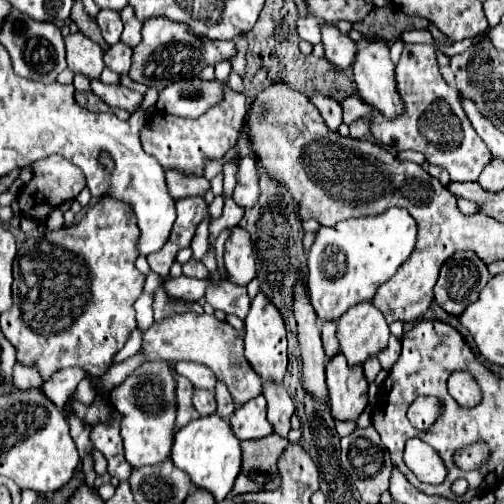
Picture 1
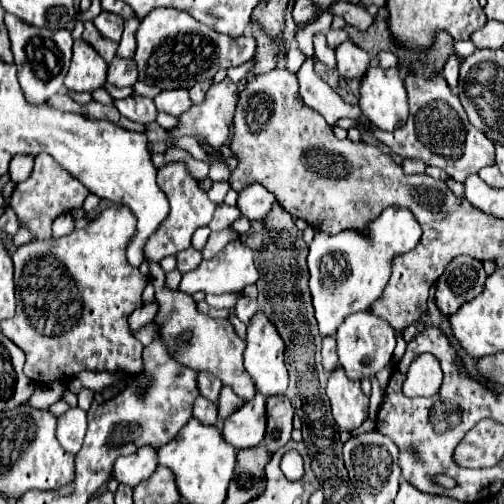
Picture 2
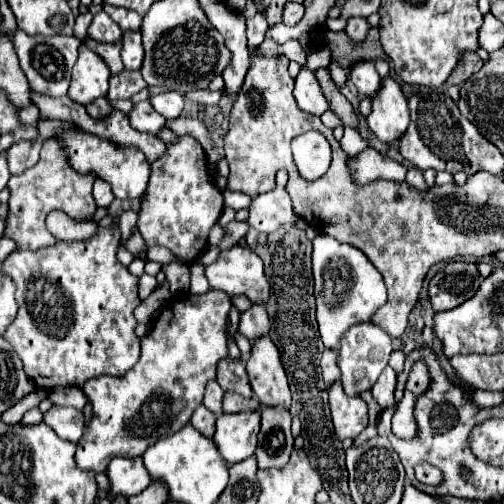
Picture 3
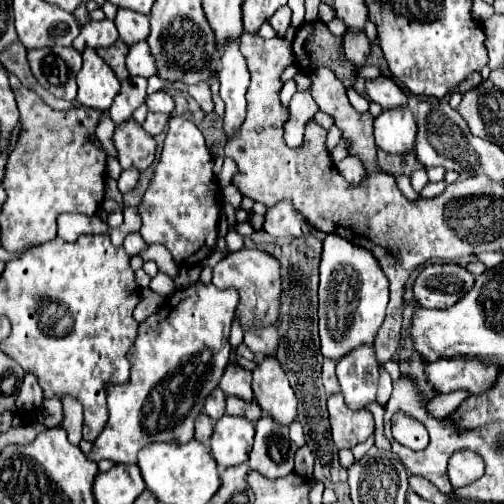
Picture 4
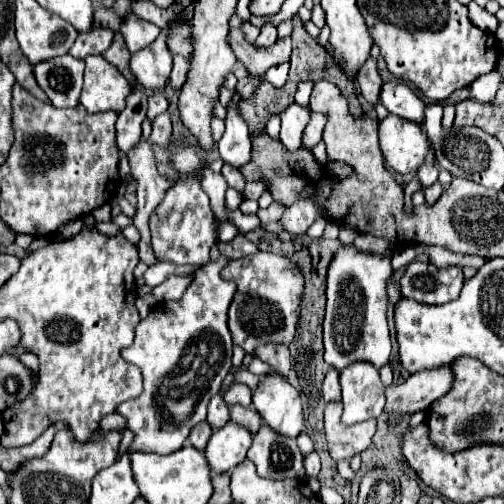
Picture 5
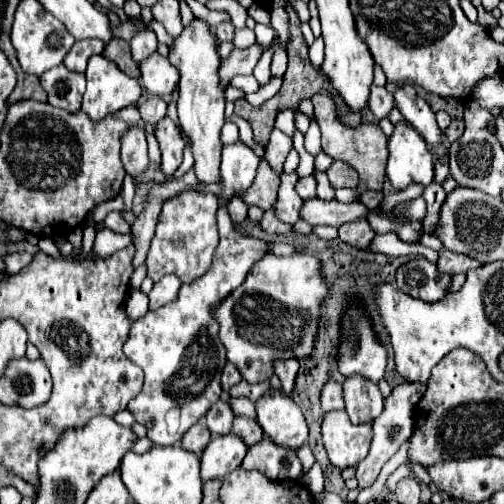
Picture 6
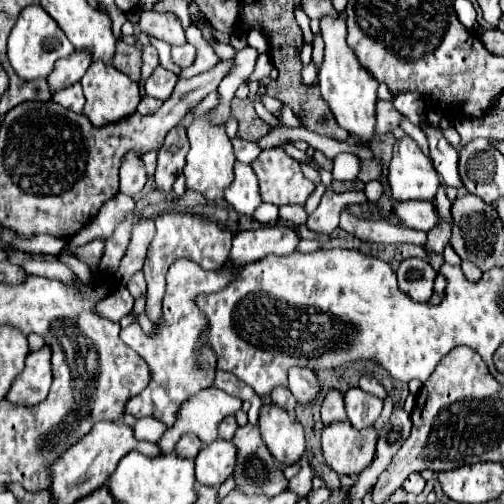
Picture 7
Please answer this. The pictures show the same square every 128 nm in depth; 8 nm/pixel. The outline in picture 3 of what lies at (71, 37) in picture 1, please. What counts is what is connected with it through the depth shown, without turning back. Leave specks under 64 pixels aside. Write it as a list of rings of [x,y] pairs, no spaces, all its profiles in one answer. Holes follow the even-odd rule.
[[[82,42],[78,60],[72,68],[72,82],[68,88],[68,96],[78,104],[88,104],[94,98],[108,94],[108,80],[110,72],[104,60],[100,60],[100,56],[96,56],[96,52],[92,52]]]

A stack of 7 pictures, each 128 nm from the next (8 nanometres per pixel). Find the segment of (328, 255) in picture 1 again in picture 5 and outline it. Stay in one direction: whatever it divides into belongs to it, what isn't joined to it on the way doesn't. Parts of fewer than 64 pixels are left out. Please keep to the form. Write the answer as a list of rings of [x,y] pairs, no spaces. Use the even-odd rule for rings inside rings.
[[[342,244],[328,266],[326,276],[326,314],[324,314],[324,360],[342,370],[356,360],[368,360],[376,368],[388,364],[390,336],[386,324],[388,278],[394,268],[390,256],[358,250],[354,244]]]

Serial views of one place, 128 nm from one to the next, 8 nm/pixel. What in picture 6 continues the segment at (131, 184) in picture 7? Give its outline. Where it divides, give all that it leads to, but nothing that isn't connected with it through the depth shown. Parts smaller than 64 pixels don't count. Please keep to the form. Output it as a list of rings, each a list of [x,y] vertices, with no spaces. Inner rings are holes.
[[[128,128],[124,132],[122,142],[122,164],[128,174],[138,178],[148,168],[148,152],[146,152],[146,134],[142,128]]]

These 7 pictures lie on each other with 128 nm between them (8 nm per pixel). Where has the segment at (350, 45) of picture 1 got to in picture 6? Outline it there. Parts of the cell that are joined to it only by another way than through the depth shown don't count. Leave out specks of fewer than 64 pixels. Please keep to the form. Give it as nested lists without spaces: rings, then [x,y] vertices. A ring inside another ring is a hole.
[[[410,84],[400,86],[394,92],[394,106],[400,110],[404,120],[408,120],[420,132],[420,136],[428,142],[428,146],[434,150],[438,158],[448,152],[446,144],[442,142],[444,132],[438,128],[434,112],[430,110],[428,102],[416,94],[414,86]]]

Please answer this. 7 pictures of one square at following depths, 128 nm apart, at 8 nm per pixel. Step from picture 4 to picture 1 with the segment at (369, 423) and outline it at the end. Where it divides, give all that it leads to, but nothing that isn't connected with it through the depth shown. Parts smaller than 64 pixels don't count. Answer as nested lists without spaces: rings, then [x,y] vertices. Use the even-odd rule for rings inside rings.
[[[340,352],[326,364],[326,384],[332,416],[356,420],[368,404],[368,382],[362,366],[352,368]]]

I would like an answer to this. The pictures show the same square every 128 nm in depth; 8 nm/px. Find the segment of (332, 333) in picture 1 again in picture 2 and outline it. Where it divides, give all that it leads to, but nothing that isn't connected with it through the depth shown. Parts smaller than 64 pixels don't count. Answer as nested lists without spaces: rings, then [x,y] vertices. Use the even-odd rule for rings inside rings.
[[[324,336],[322,338],[322,366],[324,366],[326,372],[332,372],[338,366],[334,336]]]

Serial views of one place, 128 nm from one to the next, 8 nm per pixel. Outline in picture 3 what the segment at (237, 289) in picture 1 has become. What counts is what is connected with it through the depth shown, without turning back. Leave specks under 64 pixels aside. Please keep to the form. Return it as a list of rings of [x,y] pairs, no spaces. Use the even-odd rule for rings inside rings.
[[[254,304],[250,310],[244,310],[240,314],[238,330],[250,340],[254,340],[254,338],[258,338],[262,334],[268,334],[270,320],[268,320],[268,314],[266,314],[264,306],[262,304]]]

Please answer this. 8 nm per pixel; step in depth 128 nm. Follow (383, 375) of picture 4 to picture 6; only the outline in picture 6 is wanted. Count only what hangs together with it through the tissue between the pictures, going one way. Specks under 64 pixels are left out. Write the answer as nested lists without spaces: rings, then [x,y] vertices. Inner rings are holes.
[[[402,382],[392,388],[392,394],[384,400],[384,412],[372,422],[374,424],[372,446],[370,446],[368,456],[358,464],[358,470],[356,470],[358,488],[366,488],[366,486],[374,484],[382,466],[392,458],[392,454],[400,448],[400,444],[410,438],[410,434],[414,430],[414,410],[416,410],[416,404],[420,402],[420,398],[424,396],[424,392],[426,392],[426,382],[424,384]]]

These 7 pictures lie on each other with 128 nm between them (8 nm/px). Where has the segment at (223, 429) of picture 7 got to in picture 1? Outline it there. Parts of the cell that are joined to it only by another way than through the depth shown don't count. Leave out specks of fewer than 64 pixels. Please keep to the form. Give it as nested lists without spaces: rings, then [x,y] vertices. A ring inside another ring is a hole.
[[[178,362],[176,372],[180,376],[186,376],[194,388],[204,388],[204,390],[214,390],[216,386],[216,376],[214,372],[204,366],[204,364],[196,364],[196,362]]]

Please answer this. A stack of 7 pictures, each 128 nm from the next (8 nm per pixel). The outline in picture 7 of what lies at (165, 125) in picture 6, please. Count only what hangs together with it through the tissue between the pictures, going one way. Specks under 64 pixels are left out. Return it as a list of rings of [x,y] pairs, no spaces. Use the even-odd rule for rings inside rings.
[[[176,126],[172,132],[168,132],[162,148],[158,150],[158,166],[156,166],[156,186],[164,192],[172,190],[172,184],[178,174],[182,174],[182,168],[186,164],[186,152],[188,152],[188,136],[186,130]]]

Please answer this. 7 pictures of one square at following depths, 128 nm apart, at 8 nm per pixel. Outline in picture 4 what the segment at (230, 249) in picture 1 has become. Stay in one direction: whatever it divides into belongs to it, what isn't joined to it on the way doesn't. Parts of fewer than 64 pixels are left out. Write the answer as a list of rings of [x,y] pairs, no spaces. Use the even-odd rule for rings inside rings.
[[[242,248],[238,252],[228,254],[224,260],[220,260],[212,270],[212,284],[216,288],[236,288],[240,294],[238,304],[238,318],[242,322],[242,328],[260,328],[276,324],[278,320],[278,308],[280,308],[280,266],[278,262],[258,250],[258,248]]]

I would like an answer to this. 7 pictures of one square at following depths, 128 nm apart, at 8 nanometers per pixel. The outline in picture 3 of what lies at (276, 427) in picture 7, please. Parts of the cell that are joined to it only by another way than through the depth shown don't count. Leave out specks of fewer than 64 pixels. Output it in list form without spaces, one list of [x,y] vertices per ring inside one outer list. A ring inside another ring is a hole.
[[[270,336],[252,340],[252,352],[246,362],[248,378],[254,390],[254,396],[276,408],[290,408],[290,388],[284,366],[280,362],[280,352]]]

